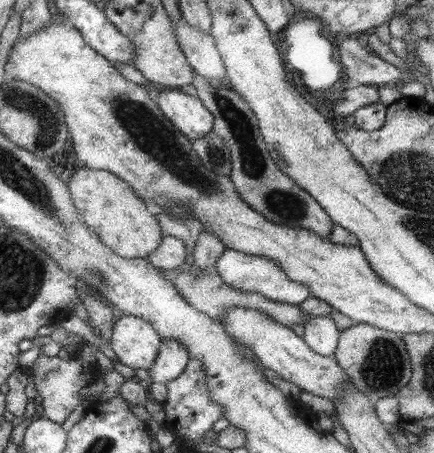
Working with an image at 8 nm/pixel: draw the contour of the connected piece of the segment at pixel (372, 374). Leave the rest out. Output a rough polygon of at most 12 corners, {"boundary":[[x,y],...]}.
{"boundary":[[360,323],[332,357],[374,404],[409,383],[399,334]]}

